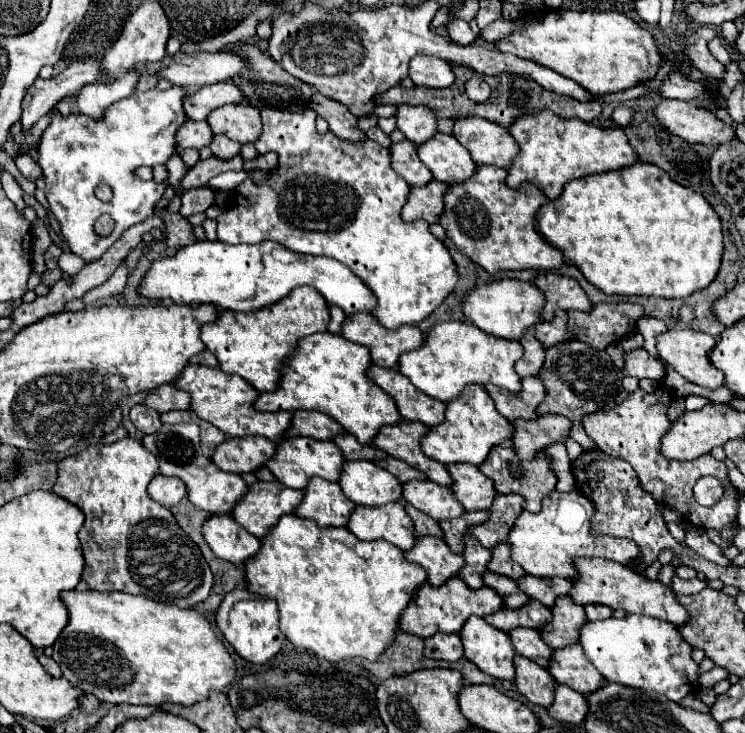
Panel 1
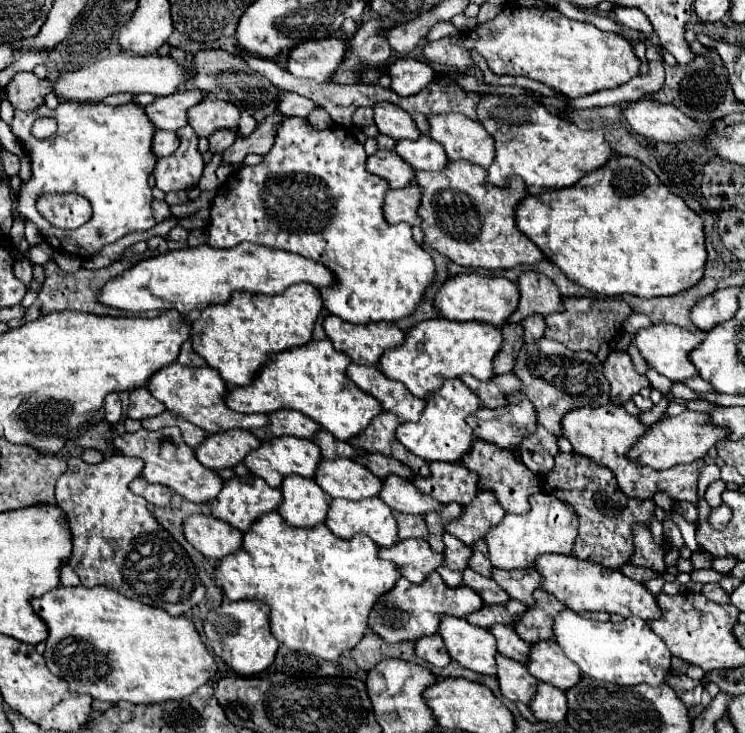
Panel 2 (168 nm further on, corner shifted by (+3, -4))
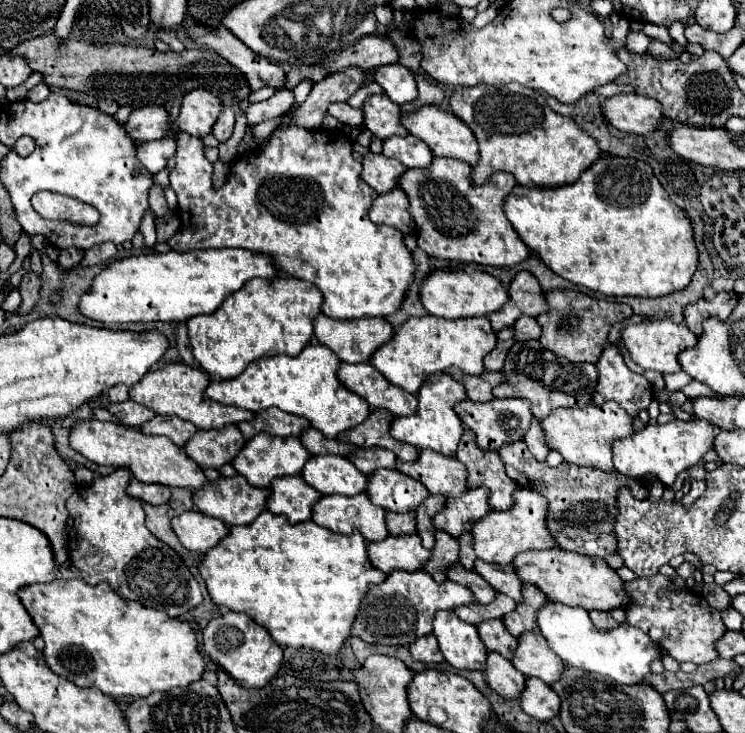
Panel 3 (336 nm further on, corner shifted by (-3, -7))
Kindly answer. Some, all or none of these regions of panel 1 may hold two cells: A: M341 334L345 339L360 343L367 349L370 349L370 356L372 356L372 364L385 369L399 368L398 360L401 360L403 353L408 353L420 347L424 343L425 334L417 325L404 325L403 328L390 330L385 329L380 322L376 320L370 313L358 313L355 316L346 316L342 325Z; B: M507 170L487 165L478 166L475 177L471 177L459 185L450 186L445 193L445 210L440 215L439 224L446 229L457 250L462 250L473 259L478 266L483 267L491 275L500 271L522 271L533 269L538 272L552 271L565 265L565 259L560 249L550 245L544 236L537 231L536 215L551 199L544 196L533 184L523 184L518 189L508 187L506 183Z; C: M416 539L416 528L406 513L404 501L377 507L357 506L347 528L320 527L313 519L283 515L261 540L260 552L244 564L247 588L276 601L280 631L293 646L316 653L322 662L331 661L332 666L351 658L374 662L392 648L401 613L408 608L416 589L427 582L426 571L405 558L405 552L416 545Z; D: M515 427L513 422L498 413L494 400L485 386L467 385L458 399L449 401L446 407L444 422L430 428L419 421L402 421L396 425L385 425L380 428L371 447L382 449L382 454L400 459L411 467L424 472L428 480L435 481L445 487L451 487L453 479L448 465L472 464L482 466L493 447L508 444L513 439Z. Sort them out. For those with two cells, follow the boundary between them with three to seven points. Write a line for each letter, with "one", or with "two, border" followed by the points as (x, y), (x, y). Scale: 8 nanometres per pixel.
A: one
B: one
C: two, border (347, 528), (364, 540), (383, 538), (405, 551)
D: two, border (431, 428), (421, 439), (421, 450), (427, 456), (442, 462), (446, 466)

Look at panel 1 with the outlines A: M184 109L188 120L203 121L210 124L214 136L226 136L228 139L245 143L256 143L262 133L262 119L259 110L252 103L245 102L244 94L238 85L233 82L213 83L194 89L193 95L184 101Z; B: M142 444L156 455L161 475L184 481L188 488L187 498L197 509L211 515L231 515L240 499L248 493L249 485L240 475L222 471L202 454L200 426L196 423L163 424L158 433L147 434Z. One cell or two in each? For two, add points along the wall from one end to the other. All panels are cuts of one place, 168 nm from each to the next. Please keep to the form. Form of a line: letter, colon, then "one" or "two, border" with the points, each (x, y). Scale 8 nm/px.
A: two, border (245, 102), (226, 104), (214, 108), (204, 119)
B: one

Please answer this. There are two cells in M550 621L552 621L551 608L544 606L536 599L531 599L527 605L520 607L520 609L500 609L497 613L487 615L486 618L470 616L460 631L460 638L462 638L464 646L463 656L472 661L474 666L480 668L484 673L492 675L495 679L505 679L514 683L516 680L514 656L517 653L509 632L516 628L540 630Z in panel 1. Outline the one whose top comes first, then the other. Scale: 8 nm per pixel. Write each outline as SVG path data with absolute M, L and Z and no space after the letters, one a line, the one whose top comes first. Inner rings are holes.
M531 599L520 609L500 609L497 613L487 615L485 620L489 625L505 632L512 632L516 628L540 630L552 621L552 611L540 601Z
M470 616L462 631L460 638L464 646L464 657L472 661L474 666L480 668L481 671L492 675L495 679L508 680L513 683L516 680L516 667L514 666L514 656L516 656L516 648L512 643L509 632L496 629L483 617Z

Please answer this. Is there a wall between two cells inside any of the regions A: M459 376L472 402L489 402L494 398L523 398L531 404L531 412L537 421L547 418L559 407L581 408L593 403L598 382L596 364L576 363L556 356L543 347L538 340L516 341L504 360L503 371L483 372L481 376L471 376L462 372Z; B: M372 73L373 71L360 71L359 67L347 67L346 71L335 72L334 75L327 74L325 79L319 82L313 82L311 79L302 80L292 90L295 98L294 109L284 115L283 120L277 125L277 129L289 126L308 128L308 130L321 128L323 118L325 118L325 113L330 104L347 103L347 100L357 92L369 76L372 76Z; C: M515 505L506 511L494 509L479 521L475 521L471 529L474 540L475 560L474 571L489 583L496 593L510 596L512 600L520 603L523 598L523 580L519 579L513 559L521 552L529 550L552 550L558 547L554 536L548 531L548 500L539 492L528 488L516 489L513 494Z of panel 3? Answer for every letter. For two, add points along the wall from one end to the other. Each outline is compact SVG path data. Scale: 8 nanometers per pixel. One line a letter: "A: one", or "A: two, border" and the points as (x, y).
A: two, border (503, 371), (503, 380), (492, 392), (494, 397)
B: two, border (314, 82), (304, 100), (294, 107)
C: two, border (478, 559), (502, 564), (511, 563)

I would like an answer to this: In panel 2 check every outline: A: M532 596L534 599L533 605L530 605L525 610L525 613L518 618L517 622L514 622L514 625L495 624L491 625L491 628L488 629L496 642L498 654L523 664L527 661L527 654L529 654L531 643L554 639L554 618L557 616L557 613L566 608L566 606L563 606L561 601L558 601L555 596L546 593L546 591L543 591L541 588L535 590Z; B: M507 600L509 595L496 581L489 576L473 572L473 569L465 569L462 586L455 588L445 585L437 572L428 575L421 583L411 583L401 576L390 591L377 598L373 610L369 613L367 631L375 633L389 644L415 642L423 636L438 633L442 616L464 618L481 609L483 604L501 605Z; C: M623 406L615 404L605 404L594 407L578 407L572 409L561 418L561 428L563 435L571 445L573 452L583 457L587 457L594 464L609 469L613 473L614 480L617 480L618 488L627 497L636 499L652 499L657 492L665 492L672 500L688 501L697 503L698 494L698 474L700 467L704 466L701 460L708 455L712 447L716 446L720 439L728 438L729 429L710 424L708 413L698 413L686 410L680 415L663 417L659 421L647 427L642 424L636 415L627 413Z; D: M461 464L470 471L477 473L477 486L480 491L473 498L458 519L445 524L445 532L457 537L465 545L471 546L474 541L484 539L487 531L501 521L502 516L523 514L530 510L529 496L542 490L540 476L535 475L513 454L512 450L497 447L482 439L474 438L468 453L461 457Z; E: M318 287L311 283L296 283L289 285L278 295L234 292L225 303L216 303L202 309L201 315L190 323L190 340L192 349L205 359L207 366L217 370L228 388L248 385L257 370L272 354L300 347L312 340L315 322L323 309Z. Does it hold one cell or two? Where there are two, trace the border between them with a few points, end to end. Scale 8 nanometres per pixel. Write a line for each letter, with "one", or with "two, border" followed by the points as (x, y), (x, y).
A: two, border (512, 626), (513, 631), (529, 644)
B: two, border (462, 586), (469, 586), (484, 603)
C: two, border (648, 427), (624, 454), (630, 460), (658, 469), (666, 469), (676, 464), (700, 460)
D: two, border (480, 490), (486, 489), (490, 491), (496, 498), (497, 503), (506, 512)
E: one

